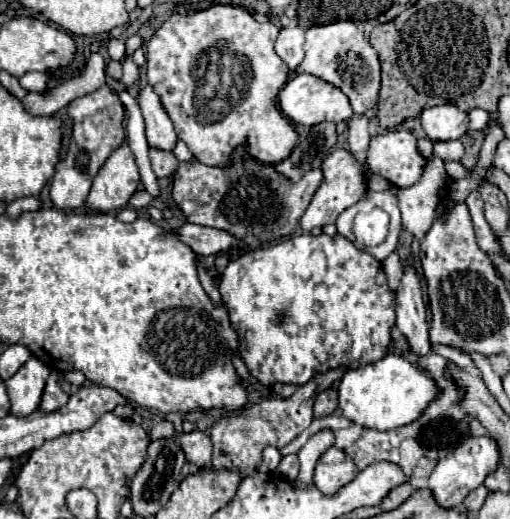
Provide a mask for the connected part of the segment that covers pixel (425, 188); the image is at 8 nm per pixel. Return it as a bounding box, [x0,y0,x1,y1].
[397,158,447,240]

